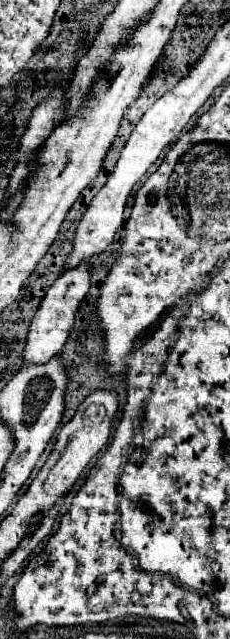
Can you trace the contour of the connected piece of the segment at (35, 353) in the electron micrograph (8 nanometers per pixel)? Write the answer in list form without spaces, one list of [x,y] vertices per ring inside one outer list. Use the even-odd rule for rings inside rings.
[[[79,266],[71,272],[65,272],[63,276],[57,278],[57,282],[47,290],[47,294],[41,300],[41,306],[37,308],[31,324],[29,324],[29,332],[27,332],[27,340],[25,340],[25,350],[23,350],[23,360],[25,364],[47,364],[55,354],[61,352],[69,330],[75,322],[75,314],[79,304],[83,302],[91,282],[91,268],[89,266]]]

